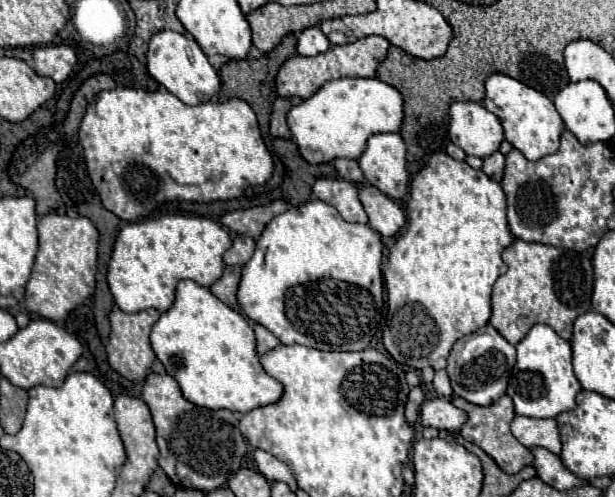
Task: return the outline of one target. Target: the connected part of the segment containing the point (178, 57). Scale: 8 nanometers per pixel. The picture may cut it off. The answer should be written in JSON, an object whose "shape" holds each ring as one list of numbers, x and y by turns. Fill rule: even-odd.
{"shape":[[171,30,153,34,147,48,147,70,161,86,165,86,171,94,175,94,183,104,189,106,211,100,211,96,221,88,219,74,211,68,197,42,185,34]]}

